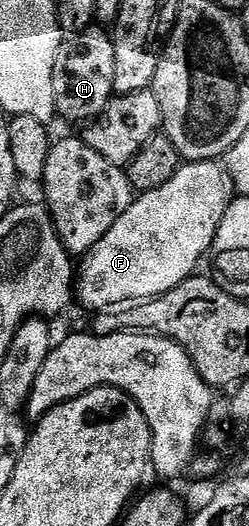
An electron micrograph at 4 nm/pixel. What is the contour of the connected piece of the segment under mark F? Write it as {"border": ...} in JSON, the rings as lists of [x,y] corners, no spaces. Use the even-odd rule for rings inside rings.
{"border":[[[217,161],[186,162],[179,168],[169,182],[160,184],[160,188],[152,188],[146,194],[138,194],[131,201],[130,207],[122,213],[104,232],[104,236],[81,259],[76,270],[76,298],[82,301],[86,310],[106,312],[111,308],[122,308],[127,304],[137,304],[147,298],[158,298],[179,286],[195,273],[202,253],[209,251],[214,245],[214,237],[218,231],[218,222],[228,205],[226,198],[228,178],[223,167]],[[170,189],[175,190],[174,198],[182,206],[174,206],[170,210]]]}

